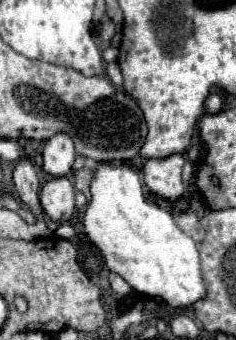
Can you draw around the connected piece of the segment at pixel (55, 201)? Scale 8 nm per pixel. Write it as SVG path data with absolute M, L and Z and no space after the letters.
M67 177L47 181L39 193L39 199L43 211L51 217L51 221L65 223L75 213L75 187Z

